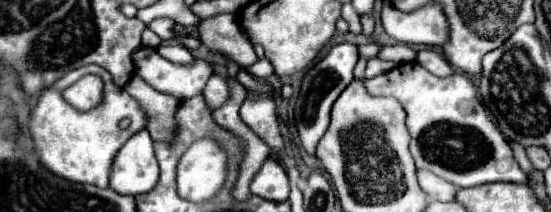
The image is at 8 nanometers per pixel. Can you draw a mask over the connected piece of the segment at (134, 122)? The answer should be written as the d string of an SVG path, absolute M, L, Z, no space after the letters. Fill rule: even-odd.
M84 65L80 69L68 71L60 81L56 81L50 89L46 89L40 97L36 107L30 113L30 133L38 151L38 157L42 161L42 165L52 173L68 179L68 181L76 181L76 183L90 183L96 187L108 187L108 177L110 177L110 167L112 167L112 159L118 153L118 149L140 129L146 129L148 125L148 117L144 115L142 107L138 107L136 99L132 99L124 89L118 89L112 81L112 77L108 75L108 71L104 71L98 65ZM94 73L104 81L104 97L102 103L90 111L76 111L70 103L64 101L62 97L62 89L70 87L72 83L76 83L80 77ZM128 117L130 119L130 127L122 129L118 123L120 119Z

